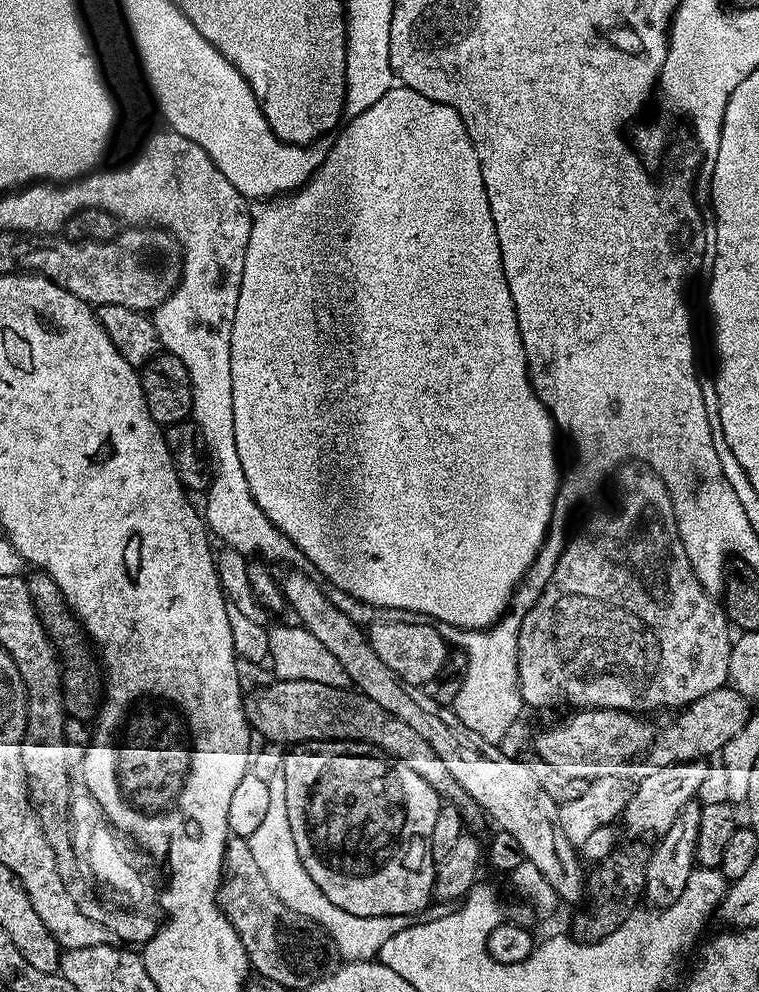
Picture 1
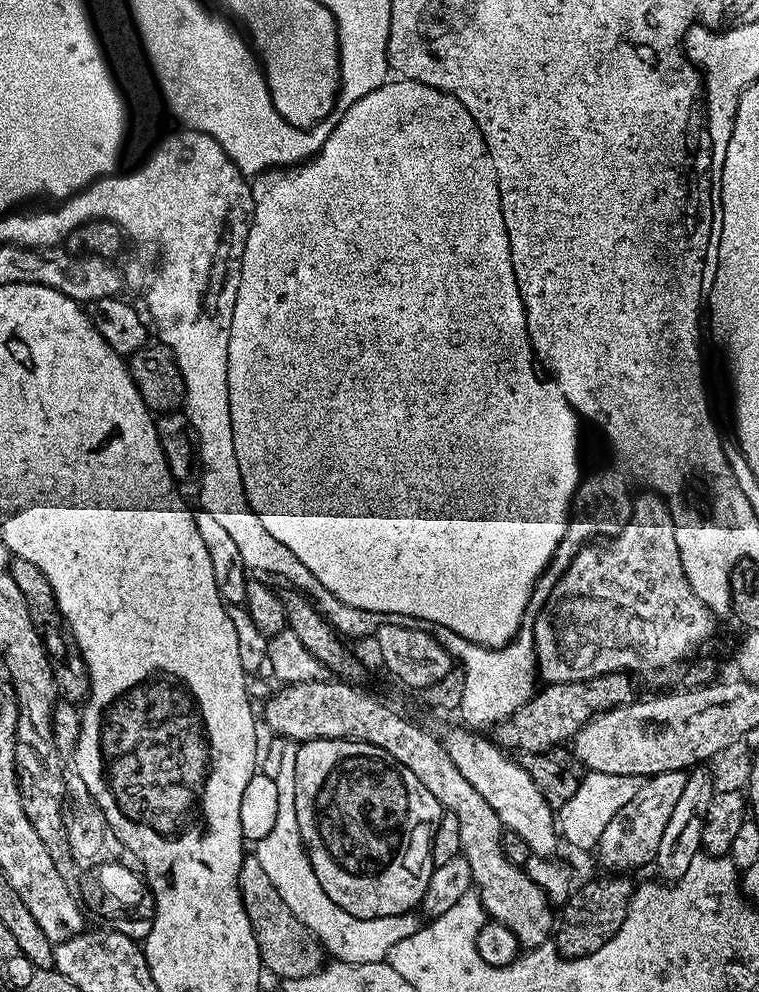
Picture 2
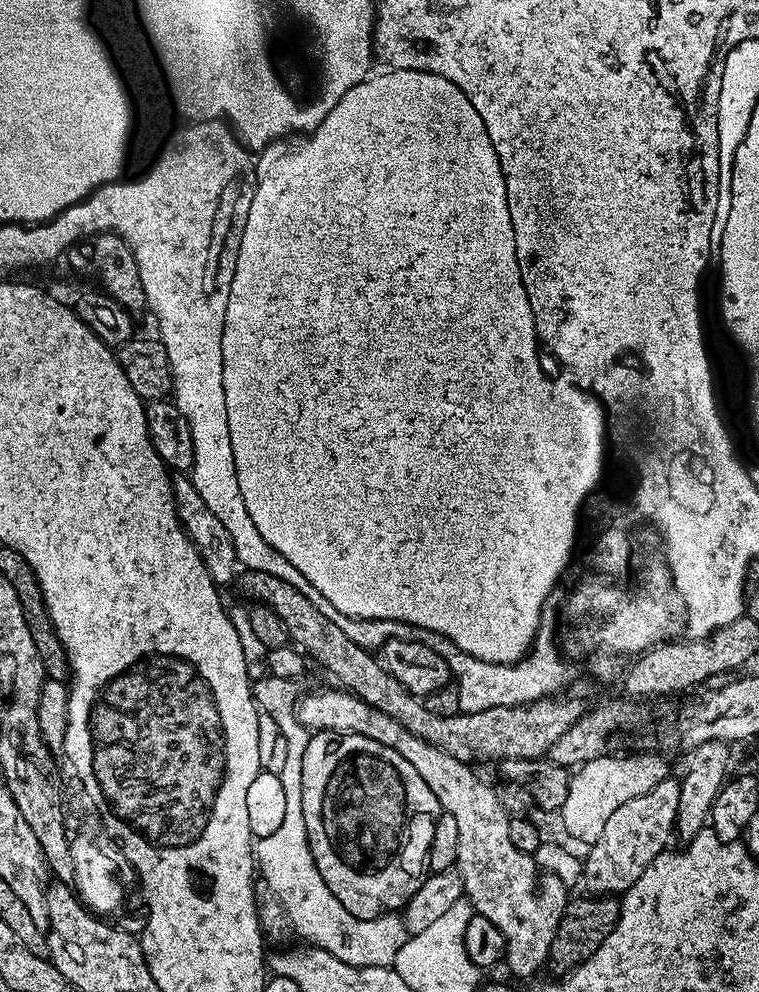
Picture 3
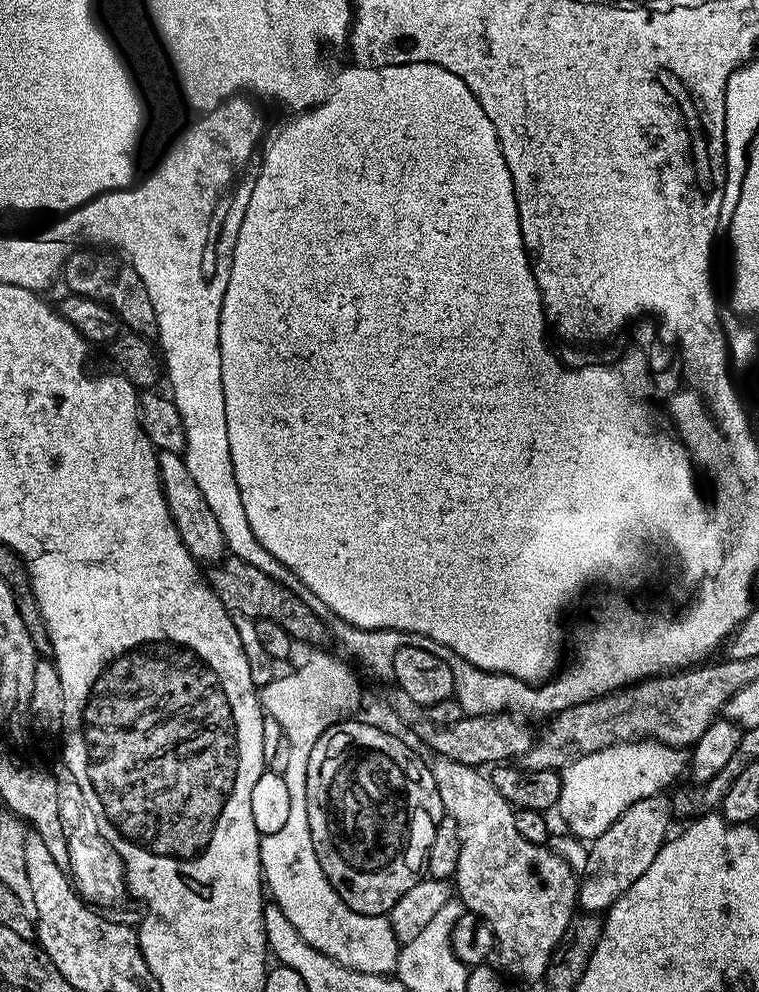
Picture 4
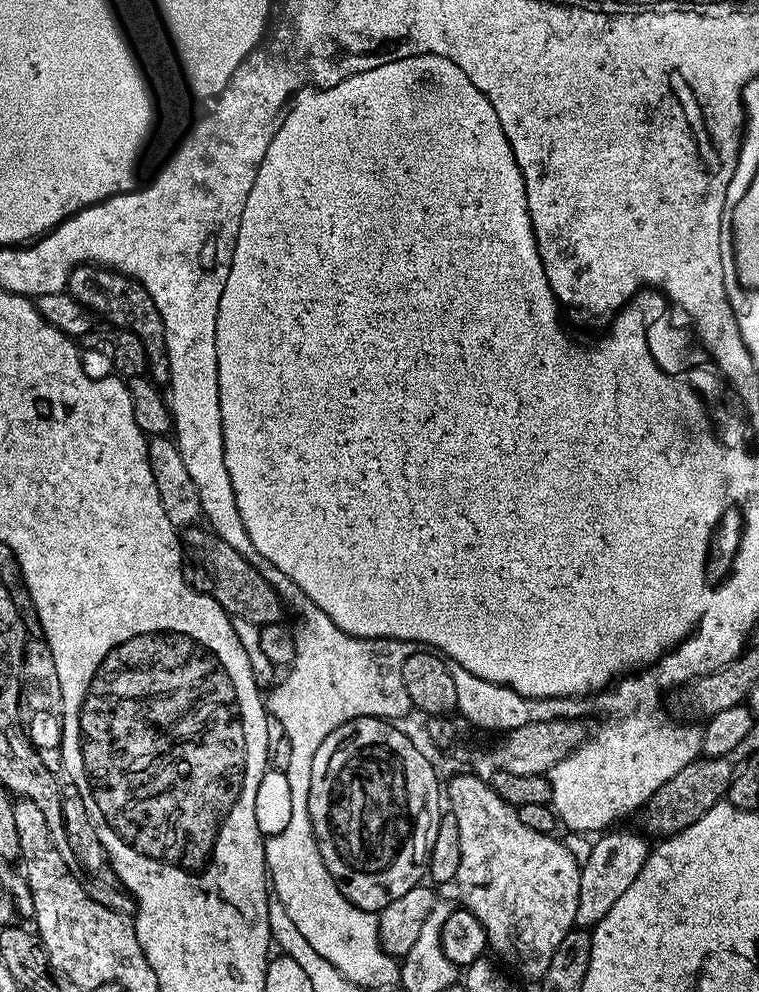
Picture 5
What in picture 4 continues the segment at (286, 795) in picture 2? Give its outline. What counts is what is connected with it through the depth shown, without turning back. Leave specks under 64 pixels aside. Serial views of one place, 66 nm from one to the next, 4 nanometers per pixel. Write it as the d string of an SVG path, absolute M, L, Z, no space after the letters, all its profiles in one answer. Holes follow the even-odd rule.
M316 656L313 660L306 661L301 668L297 667L288 678L270 681L265 688L259 689L258 695L261 708L270 717L271 723L273 720L284 731L284 740L288 743L288 757L284 760L282 775L286 782L286 791L290 794L290 815L286 817L282 830L260 838L260 870L263 883L271 899L272 896L276 899L273 901L280 914L290 918L290 926L294 926L294 930L298 930L298 934L302 934L302 938L306 938L306 942L314 946L314 950L334 958L334 962L350 970L375 976L392 976L400 963L402 946L396 940L387 915L363 916L350 910L350 906L346 906L346 902L338 898L334 886L330 886L322 870L322 862L318 862L318 854L314 854L314 842L310 838L310 822L306 810L306 762L310 762L310 750L314 750L314 742L322 738L327 728L355 713L352 711L360 700L360 684L356 681L355 674L342 661L335 660L332 656Z

